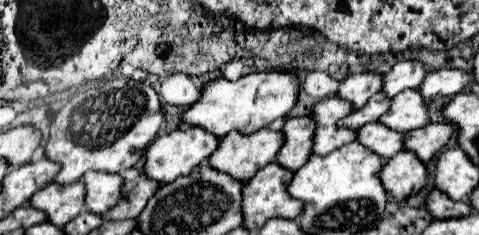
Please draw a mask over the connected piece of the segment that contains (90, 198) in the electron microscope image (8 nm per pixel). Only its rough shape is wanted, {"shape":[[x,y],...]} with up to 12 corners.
{"shape":[[86,173],[86,207],[106,213],[122,199],[118,173]]}

